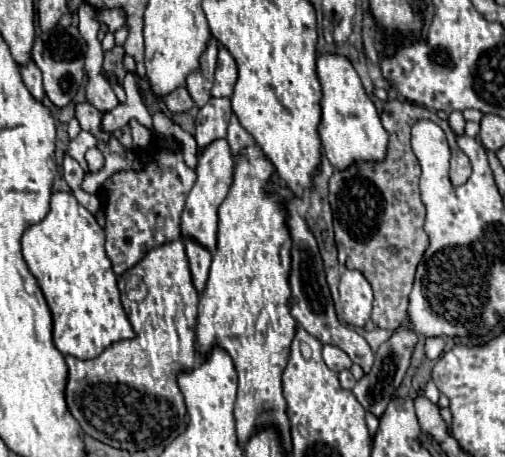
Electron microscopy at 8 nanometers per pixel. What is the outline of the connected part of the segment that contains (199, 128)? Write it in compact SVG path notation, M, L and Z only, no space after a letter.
M210 98L210 102L198 110L196 118L196 144L198 152L202 152L210 142L218 138L226 138L226 126L232 114L232 106L228 98Z

